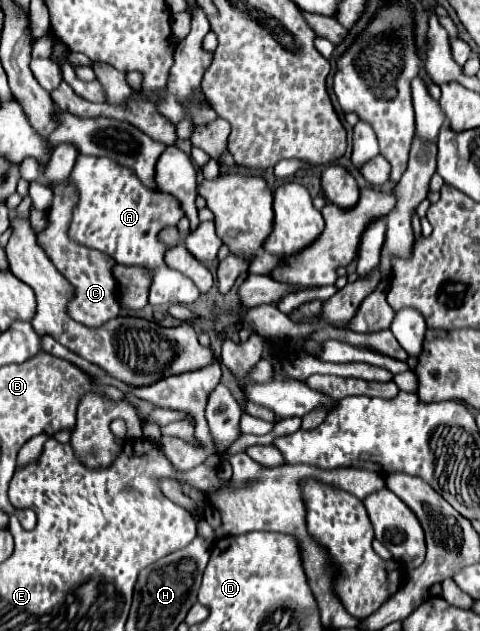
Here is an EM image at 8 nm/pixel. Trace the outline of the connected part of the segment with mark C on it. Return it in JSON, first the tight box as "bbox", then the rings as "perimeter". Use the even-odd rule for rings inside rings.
{"bbox":[38,178,120,328],"perimeter":[[[66,178],[64,182],[52,184],[52,204],[48,210],[48,226],[38,234],[38,244],[46,252],[46,256],[52,260],[52,264],[58,268],[58,272],[72,284],[74,296],[68,302],[68,316],[88,328],[100,328],[100,324],[108,322],[110,318],[116,318],[120,314],[120,302],[118,302],[118,284],[114,278],[114,266],[116,260],[108,258],[108,254],[100,254],[98,250],[90,250],[82,246],[80,242],[68,238],[68,222],[72,218],[72,210],[76,208],[76,186],[72,186],[72,180]]]}

